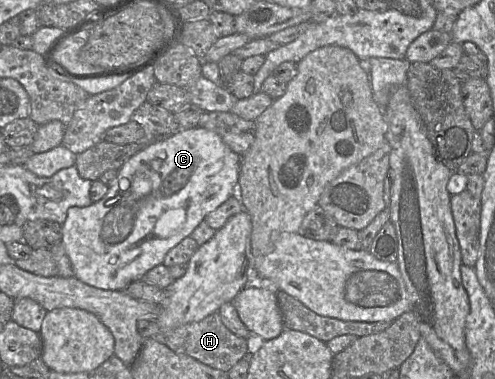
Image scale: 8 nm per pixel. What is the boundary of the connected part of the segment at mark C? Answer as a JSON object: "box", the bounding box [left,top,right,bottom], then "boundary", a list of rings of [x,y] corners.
{"box":[62,127,241,291],"boundary":[[[202,127],[181,129],[165,139],[153,141],[145,149],[134,154],[125,162],[118,170],[117,177],[109,184],[108,192],[101,200],[87,207],[73,206],[68,209],[67,218],[62,224],[62,242],[70,259],[74,277],[90,286],[113,291],[122,291],[129,284],[142,280],[149,270],[163,264],[165,255],[170,249],[175,247],[184,238],[191,236],[191,233],[204,220],[207,214],[214,211],[229,197],[237,195],[240,165],[241,156],[233,152],[217,133]]]}

